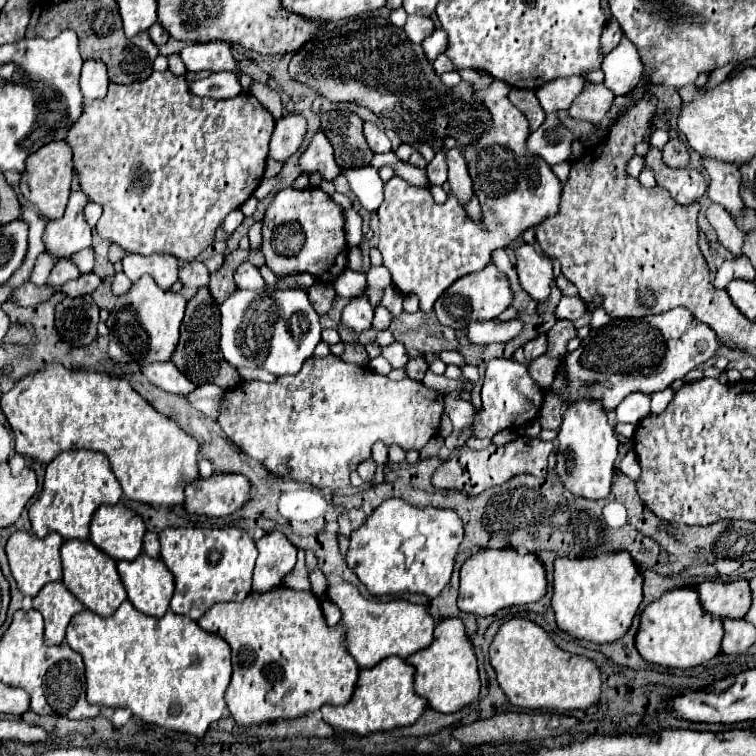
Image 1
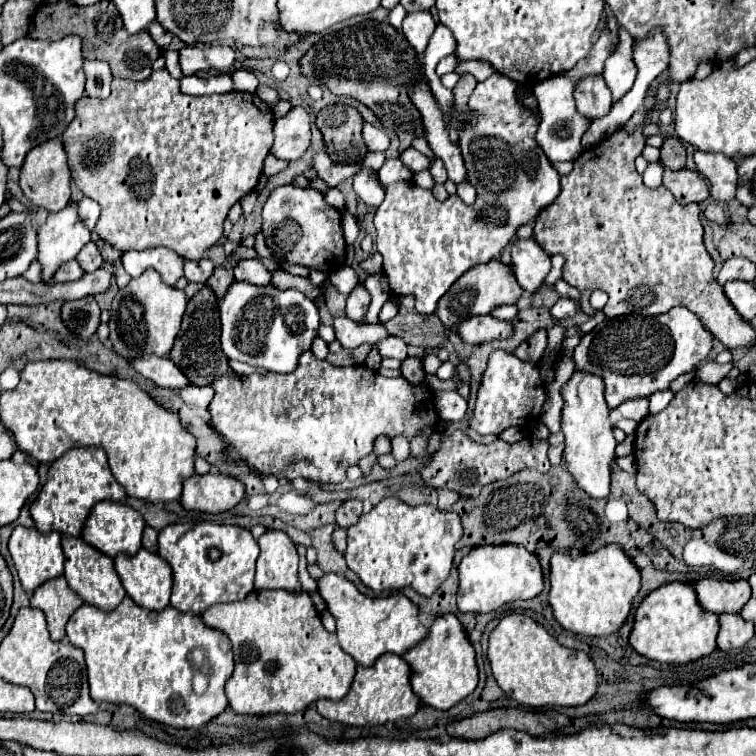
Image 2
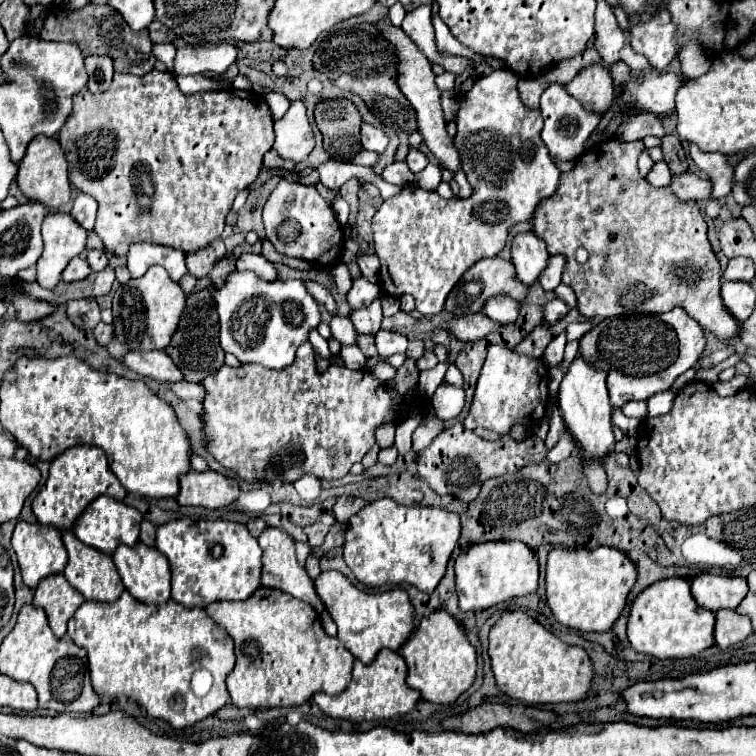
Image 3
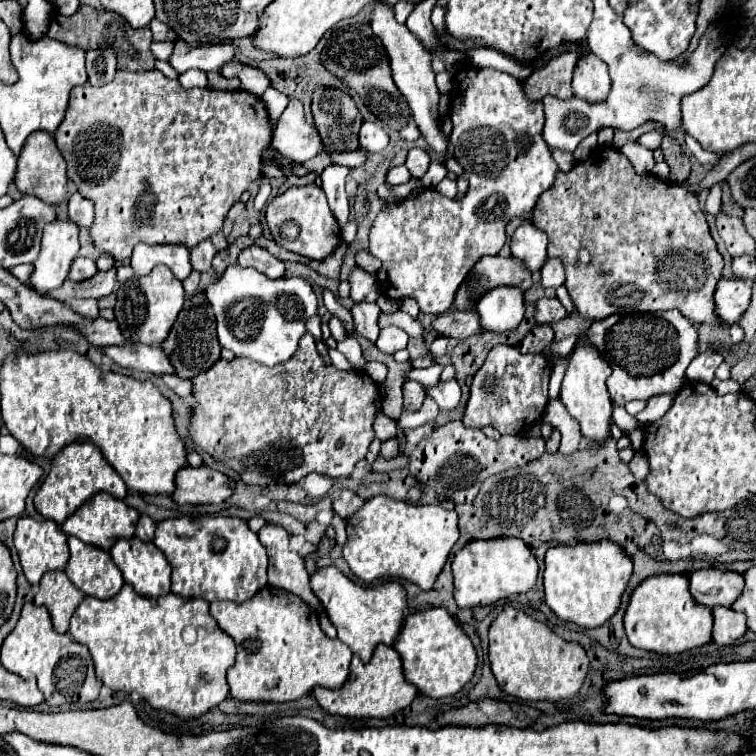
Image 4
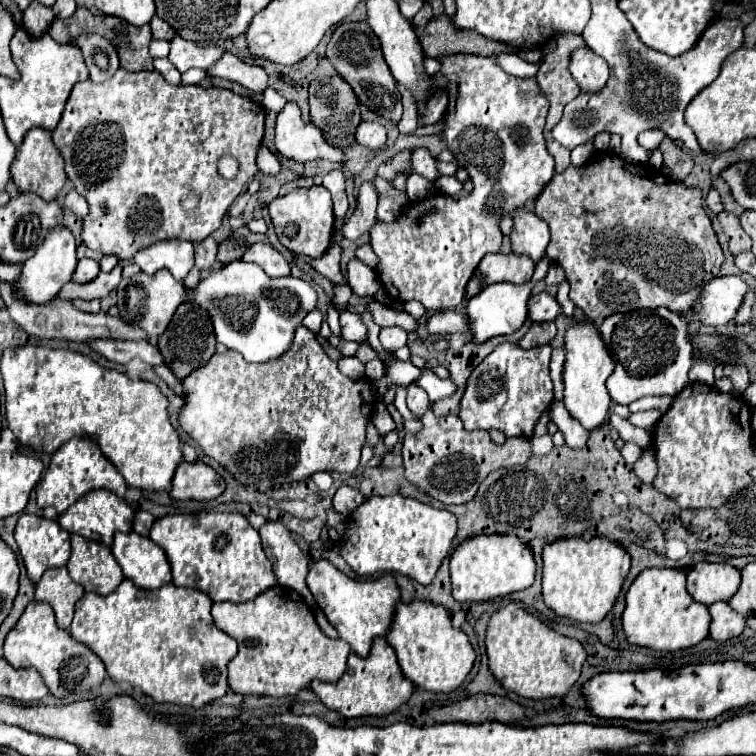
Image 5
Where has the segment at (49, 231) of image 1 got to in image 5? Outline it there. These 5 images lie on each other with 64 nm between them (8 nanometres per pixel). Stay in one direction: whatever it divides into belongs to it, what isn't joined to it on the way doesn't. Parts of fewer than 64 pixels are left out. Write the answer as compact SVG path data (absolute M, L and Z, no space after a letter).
M56 226L56 228L52 228L52 232L48 232L48 236L44 238L44 244L36 250L36 254L22 264L24 266L22 276L14 284L20 292L20 296L26 298L28 302L34 302L34 304L50 302L58 296L60 288L72 280L72 272L76 268L76 262L78 262L76 238L72 236L72 232L68 232L68 228Z

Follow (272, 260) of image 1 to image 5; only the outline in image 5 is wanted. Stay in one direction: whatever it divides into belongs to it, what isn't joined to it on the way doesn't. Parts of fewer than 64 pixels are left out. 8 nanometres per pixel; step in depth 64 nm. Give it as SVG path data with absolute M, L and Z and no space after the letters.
M324 186L296 188L286 196L280 196L268 204L268 214L274 224L276 236L286 240L284 244L298 254L306 254L310 258L320 258L326 254L334 240L334 214L332 200Z

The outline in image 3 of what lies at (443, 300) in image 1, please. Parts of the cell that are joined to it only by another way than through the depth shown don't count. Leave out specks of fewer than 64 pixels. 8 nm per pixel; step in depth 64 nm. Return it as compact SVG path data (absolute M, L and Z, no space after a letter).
M498 256L494 258L486 258L486 260L480 260L476 262L456 284L456 288L452 288L452 292L448 294L448 300L444 304L444 310L450 314L450 316L466 316L466 314L474 314L474 312L482 312L484 308L484 300L490 300L492 296L512 296L512 300L518 300L522 302L524 296L526 296L528 288L516 278L516 272L514 272L514 264L512 262L506 262Z

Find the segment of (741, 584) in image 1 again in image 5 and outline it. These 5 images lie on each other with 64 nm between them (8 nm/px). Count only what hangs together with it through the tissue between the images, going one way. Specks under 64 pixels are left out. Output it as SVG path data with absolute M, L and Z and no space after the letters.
M696 564L688 572L688 592L700 604L728 602L740 588L740 572L728 564Z

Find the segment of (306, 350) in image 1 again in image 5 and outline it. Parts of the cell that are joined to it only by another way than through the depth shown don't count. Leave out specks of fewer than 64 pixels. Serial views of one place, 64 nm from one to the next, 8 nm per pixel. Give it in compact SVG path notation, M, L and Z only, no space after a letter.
M234 260L202 278L192 302L210 312L220 344L240 352L248 362L268 362L288 352L296 328L316 308L316 290L302 278L270 278L258 264Z

